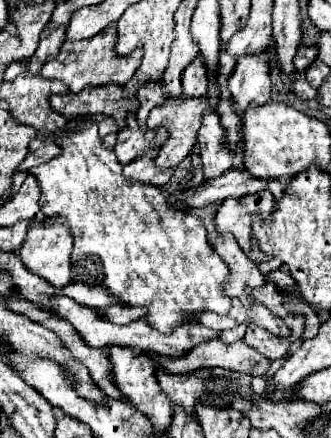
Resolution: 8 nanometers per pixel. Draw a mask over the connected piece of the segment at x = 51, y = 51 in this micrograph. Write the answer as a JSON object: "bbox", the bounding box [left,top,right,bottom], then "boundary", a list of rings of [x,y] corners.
{"bbox":[33,27,67,63],"boundary":[[[57,27],[57,29],[53,29],[53,31],[43,31],[41,33],[41,43],[39,43],[39,49],[35,51],[35,55],[33,55],[33,59],[37,59],[37,61],[41,61],[41,63],[45,63],[47,61],[47,57],[53,57],[55,53],[59,53],[59,49],[61,49],[61,45],[65,43],[65,39],[67,39],[67,29],[65,27]]]}

